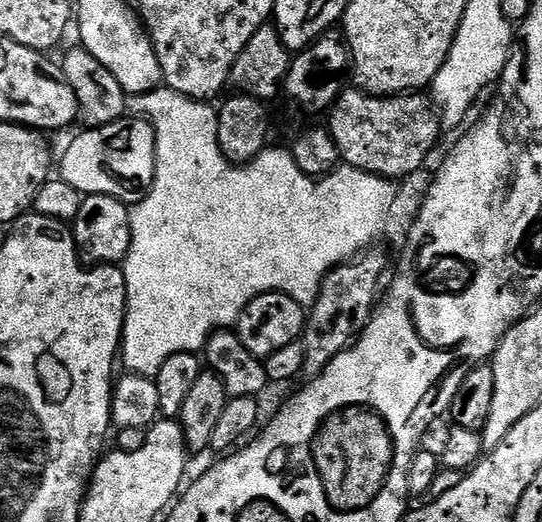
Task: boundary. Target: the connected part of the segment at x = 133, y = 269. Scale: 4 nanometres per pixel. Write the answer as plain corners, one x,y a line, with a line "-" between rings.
158,88
147,92
146,94
135,94
126,97
125,108
130,115
140,116
150,123
154,128
155,136
155,174
153,188
150,193
137,205
132,207
129,215
129,223
131,224
131,248
127,252
123,263
123,269
125,272
125,327
121,333
121,345
119,347
119,358
123,363
125,361
124,369
130,374
142,374
148,378
156,379
159,368
163,368
163,363
166,360
171,360
171,356
179,356
180,354
197,354
204,351
205,345
209,343
209,337
212,334
216,334
218,330
222,328
232,327
238,320
239,316
243,312
243,308
247,308
247,304
251,304
251,300
255,300
255,296
260,294
286,294
291,296
291,300
295,300
299,305
306,308
311,308
315,304
315,300
319,296
321,291
321,285
323,280
329,275
329,271
334,266
342,266
343,263
348,262
362,253
370,244
381,234
381,229
385,226
385,221
389,218
389,213
393,210
393,205
397,202
397,190
392,181
388,178
380,178
374,174
368,174
362,170
355,169
354,166
346,166
344,164
337,167
332,174
328,174
325,178
308,178
303,172
299,172
299,164
295,164
292,153
288,149
285,150
273,150
273,148
265,149
257,158
255,164
248,166
234,166
232,162
228,162
223,156
223,152
219,148
219,140
217,139
217,110
208,101
201,101
199,99
188,98
183,96
179,92
168,88

